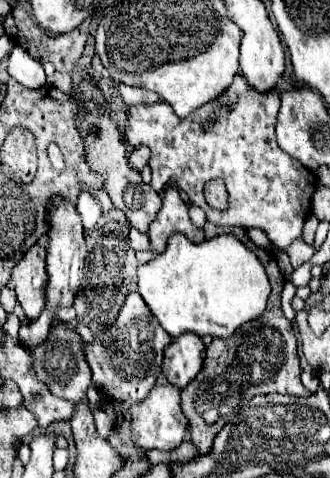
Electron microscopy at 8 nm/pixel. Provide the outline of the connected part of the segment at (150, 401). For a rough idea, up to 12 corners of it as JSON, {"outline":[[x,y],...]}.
{"outline":[[154,385],[128,405],[138,449],[174,451],[188,419],[180,389]]}

